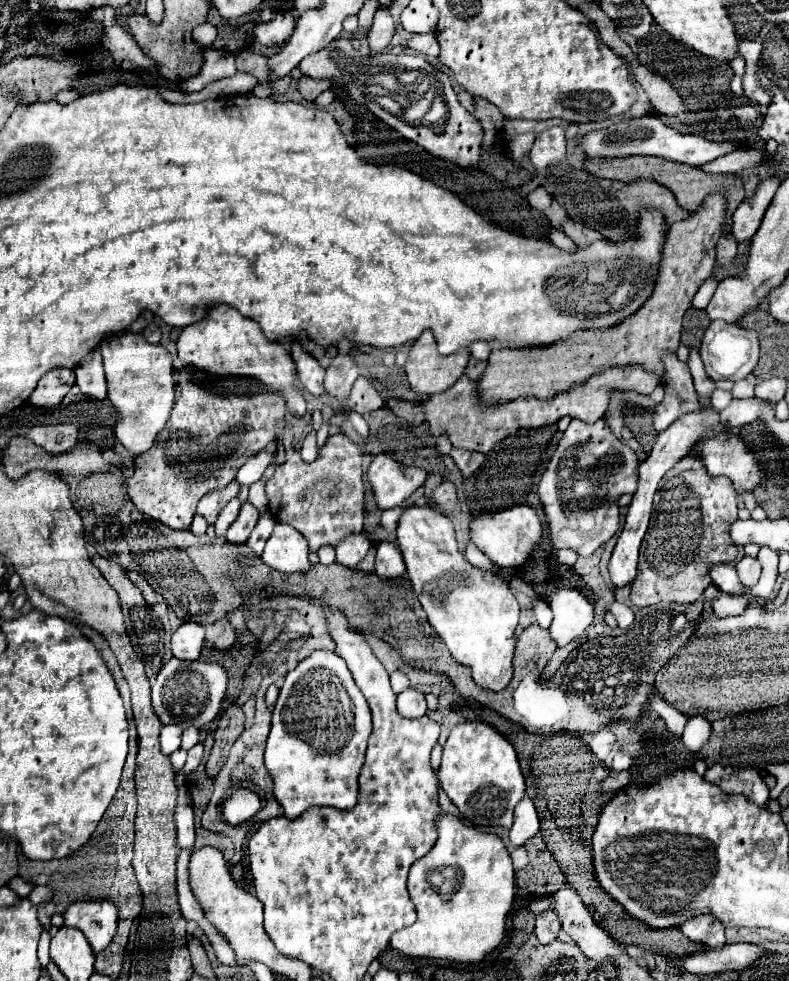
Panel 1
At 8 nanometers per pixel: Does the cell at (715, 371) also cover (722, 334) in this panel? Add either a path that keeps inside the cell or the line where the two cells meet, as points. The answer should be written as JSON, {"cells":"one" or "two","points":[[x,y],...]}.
{"cells":"one","points":[[727,353]]}

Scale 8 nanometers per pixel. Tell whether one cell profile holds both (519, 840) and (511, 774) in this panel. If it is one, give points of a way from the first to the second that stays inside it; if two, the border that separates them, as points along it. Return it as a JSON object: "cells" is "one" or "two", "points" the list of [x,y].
{"cells":"two","points":[[509,829],[511,829],[511,826],[513,825],[514,809],[516,808],[516,805],[524,798],[525,795]]}

